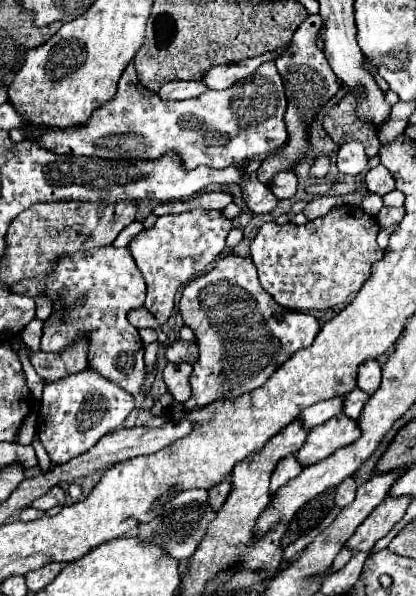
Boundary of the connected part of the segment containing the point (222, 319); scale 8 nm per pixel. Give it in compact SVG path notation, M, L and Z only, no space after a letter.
M235 254L223 256L207 274L185 286L179 312L199 340L199 360L191 372L193 394L183 404L185 408L255 390L297 350L311 346L321 328L313 314L293 312L277 304L261 288L253 260Z

